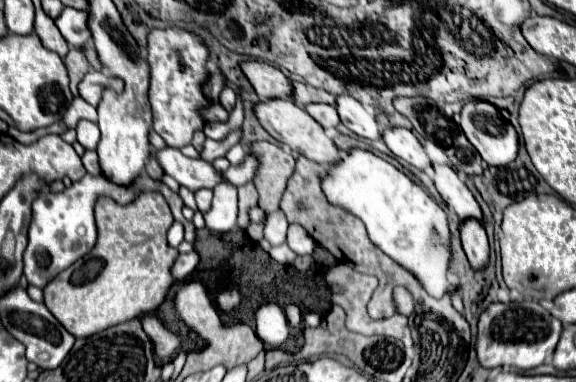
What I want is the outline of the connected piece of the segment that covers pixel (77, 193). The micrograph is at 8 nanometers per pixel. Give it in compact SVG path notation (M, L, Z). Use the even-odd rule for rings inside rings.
M86 174L82 180L74 182L70 188L64 188L60 194L42 192L32 202L32 222L28 230L28 246L24 250L24 276L28 284L44 288L52 278L56 278L64 268L72 266L82 258L96 242L96 224L94 224L94 204L100 196L109 196L118 203L129 204L140 196L140 190L132 186L119 187L102 176Z

